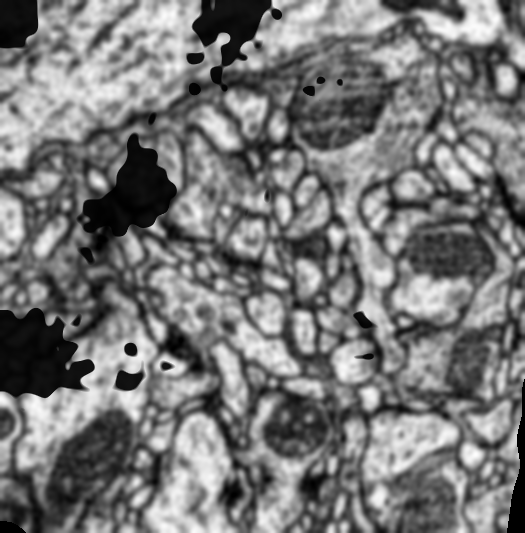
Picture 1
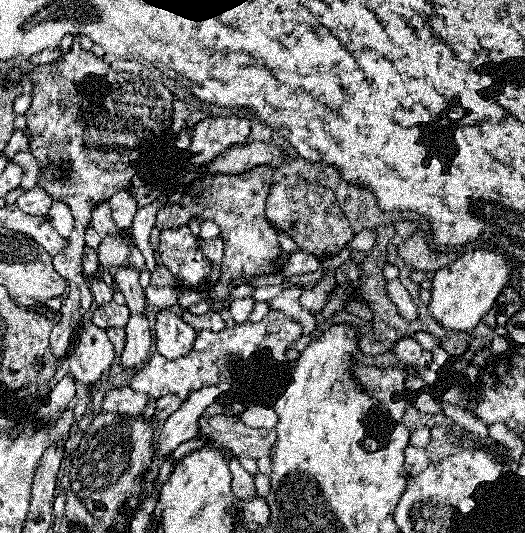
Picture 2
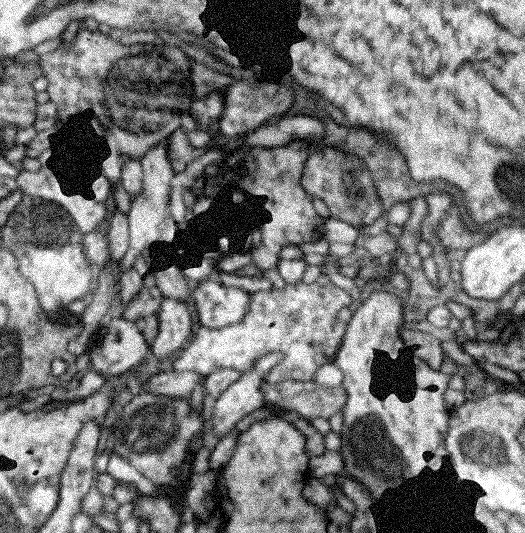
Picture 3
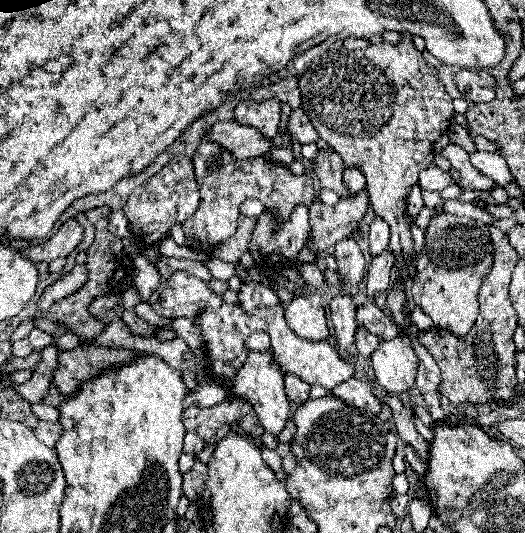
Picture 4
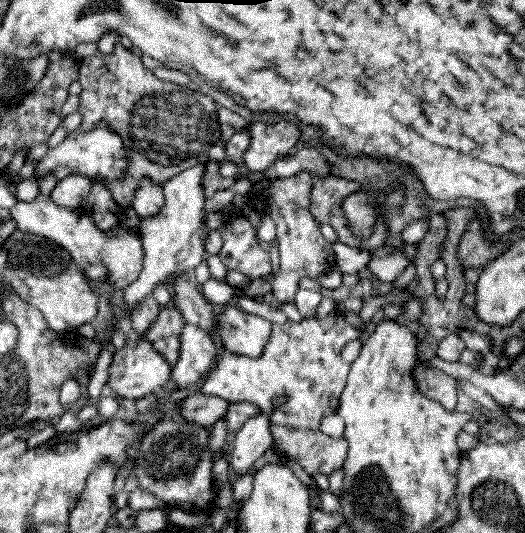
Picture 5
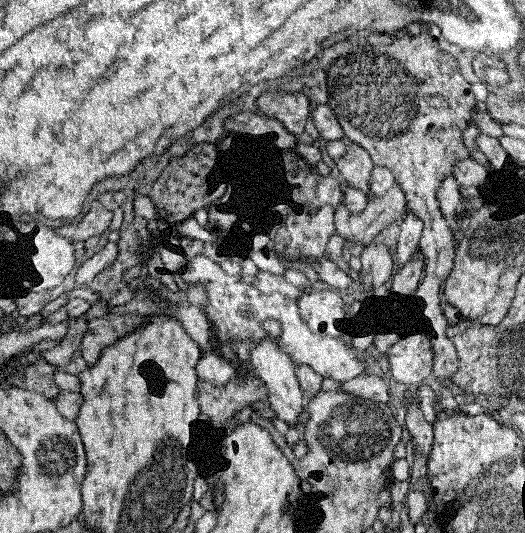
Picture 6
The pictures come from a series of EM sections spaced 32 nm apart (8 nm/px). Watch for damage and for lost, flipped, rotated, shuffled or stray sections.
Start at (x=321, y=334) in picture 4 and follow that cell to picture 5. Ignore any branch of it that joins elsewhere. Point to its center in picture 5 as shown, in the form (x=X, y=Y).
(x=244, y=334)

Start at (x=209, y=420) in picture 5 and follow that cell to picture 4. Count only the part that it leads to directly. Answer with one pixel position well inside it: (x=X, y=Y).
(x=358, y=393)

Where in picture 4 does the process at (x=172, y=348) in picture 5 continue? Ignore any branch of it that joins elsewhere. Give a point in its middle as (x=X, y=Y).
(x=366, y=343)

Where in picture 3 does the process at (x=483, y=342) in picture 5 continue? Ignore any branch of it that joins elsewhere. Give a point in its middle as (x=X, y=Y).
(x=460, y=312)

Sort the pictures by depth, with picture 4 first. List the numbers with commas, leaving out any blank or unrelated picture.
4, 6, 1, 2, 3, 5

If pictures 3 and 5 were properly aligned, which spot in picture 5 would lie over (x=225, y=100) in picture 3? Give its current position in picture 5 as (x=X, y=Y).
(x=246, y=141)

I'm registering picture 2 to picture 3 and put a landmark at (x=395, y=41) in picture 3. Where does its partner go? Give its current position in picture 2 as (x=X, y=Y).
(x=369, y=85)

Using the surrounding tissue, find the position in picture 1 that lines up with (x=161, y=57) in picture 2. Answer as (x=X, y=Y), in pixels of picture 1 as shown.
(x=329, y=32)

